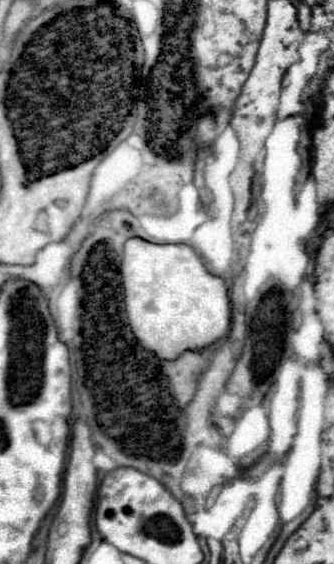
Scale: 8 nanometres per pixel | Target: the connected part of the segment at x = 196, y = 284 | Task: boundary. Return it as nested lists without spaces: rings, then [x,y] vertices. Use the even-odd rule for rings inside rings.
[[[132,237],[124,243],[120,275],[130,329],[140,347],[154,357],[174,361],[184,351],[202,351],[228,335],[232,309],[226,281],[218,279],[218,275],[210,275],[190,245],[160,245]]]

